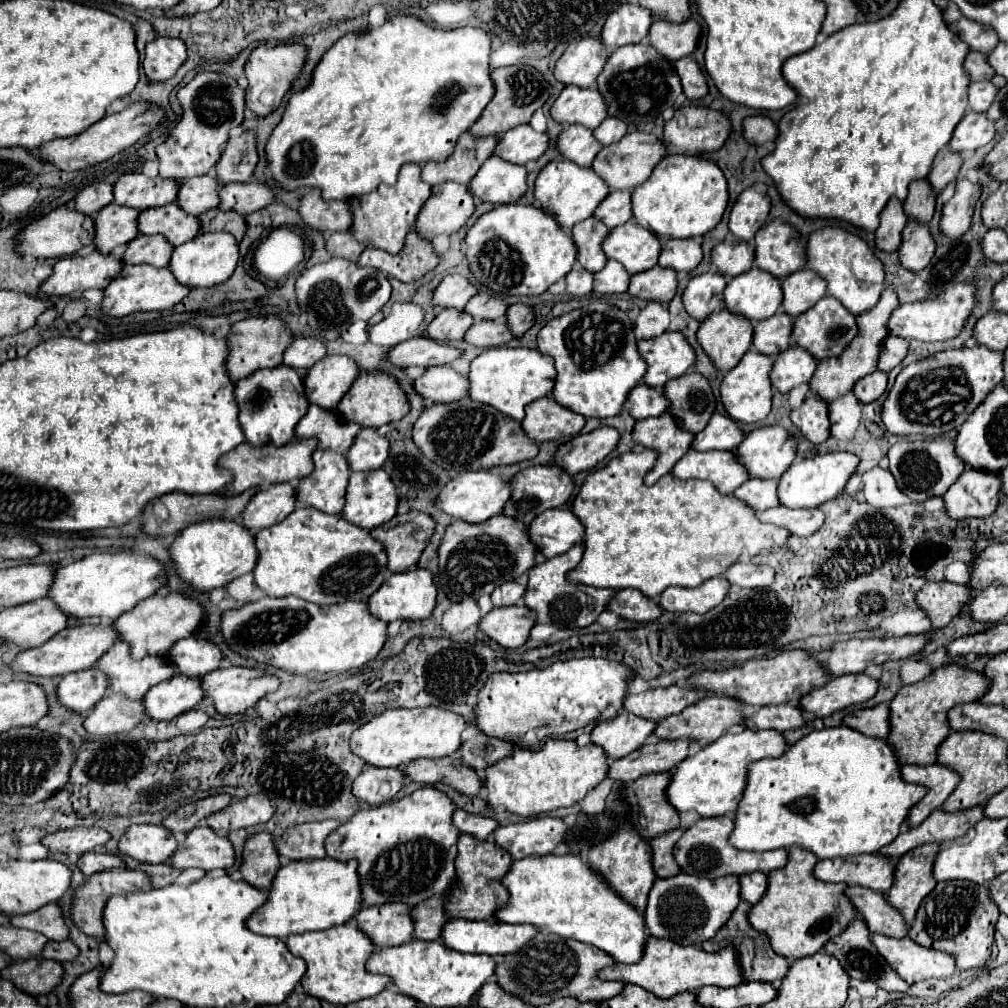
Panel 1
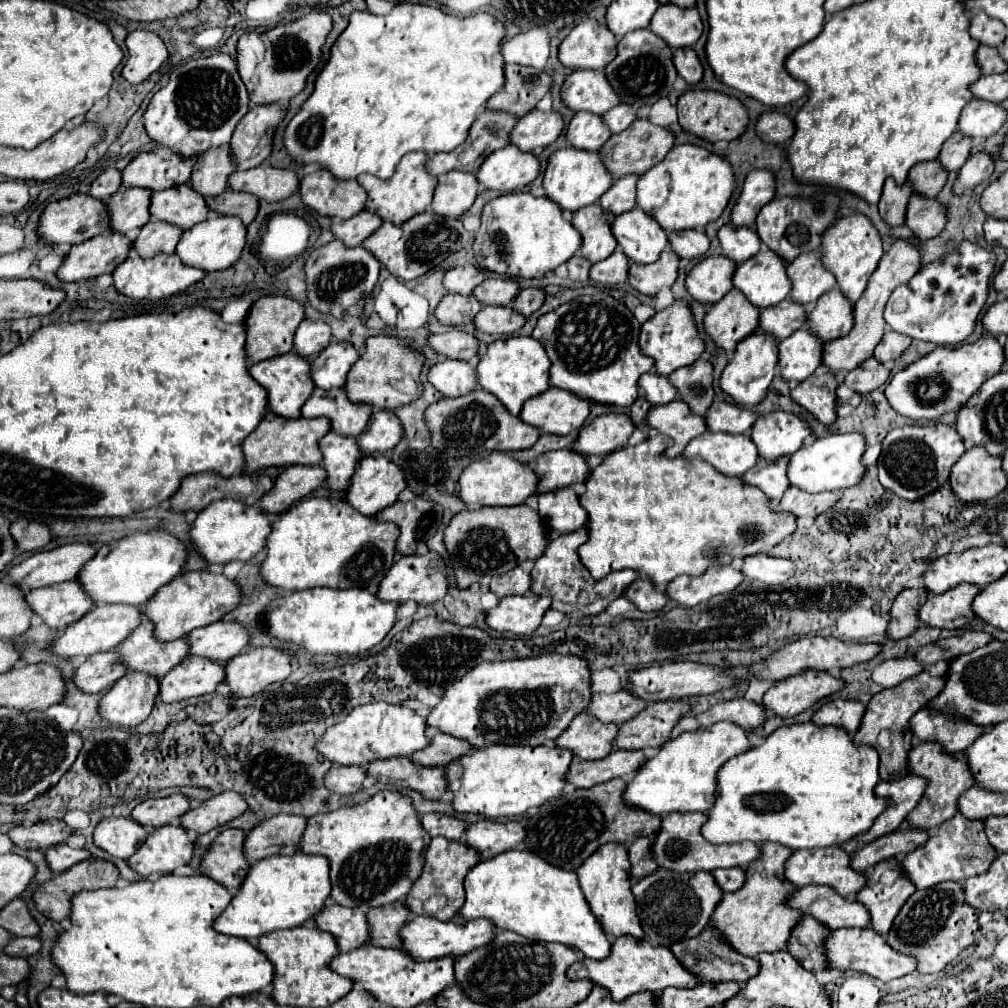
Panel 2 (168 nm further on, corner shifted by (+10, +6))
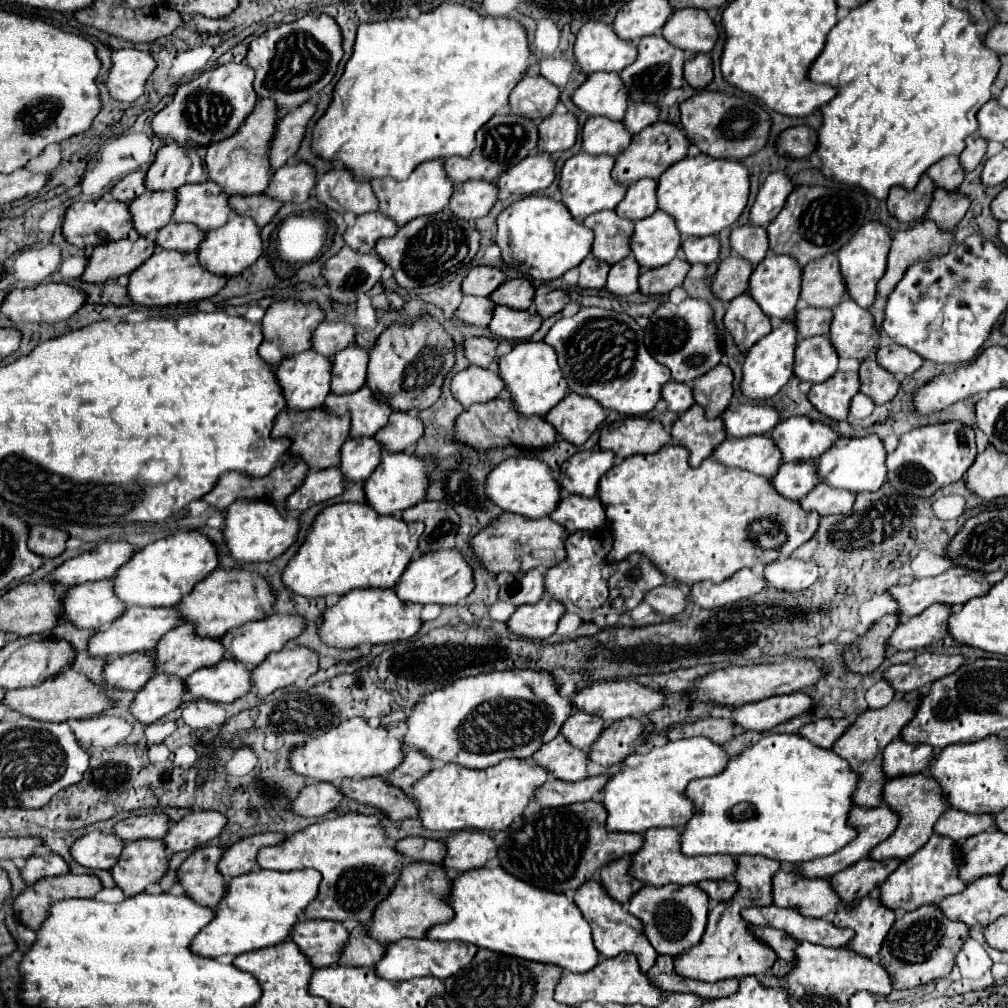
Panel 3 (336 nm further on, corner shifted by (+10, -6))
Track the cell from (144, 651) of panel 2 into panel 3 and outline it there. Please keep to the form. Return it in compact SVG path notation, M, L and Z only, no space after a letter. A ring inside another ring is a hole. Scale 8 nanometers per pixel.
M179 624L169 630L153 648L155 674L171 674L183 678L199 668L213 666L225 658L219 640L193 634L191 624Z

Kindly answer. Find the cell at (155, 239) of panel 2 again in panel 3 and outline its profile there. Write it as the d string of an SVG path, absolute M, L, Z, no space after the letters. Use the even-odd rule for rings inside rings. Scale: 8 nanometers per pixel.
M167 224L157 232L155 244L157 248L177 250L177 252L193 252L197 244L205 238L205 232L197 232L193 224Z

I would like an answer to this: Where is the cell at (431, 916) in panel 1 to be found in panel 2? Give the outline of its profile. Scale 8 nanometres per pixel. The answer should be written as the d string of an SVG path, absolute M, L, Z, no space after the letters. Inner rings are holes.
M403 900L381 908L369 908L369 944L379 948L401 948L399 930L409 914Z

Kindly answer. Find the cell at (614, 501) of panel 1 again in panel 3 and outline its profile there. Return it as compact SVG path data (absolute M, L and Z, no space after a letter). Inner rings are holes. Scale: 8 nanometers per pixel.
M663 446L655 454L635 454L617 462L599 480L597 496L605 508L607 522L611 522L611 552L609 564L623 562L631 554L643 554L649 562L679 586L697 582L721 582L741 568L761 568L777 558L787 558L795 548L805 544L817 530L817 512L805 512L797 502L777 496L769 488L767 478L739 468L717 464L713 458L691 468L687 464L689 450L683 446Z

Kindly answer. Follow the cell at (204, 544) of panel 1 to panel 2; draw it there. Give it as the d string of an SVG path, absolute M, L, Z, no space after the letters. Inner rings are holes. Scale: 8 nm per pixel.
M225 498L209 504L199 512L197 520L193 522L191 540L195 542L197 552L207 560L207 564L227 564L233 560L247 562L265 548L269 530L269 516L259 506L247 506L233 498Z

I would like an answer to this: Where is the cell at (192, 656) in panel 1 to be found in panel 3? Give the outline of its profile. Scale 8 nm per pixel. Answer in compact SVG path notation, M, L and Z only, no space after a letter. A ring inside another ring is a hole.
M273 614L273 616L265 616L263 620L255 620L255 622L247 622L239 628L229 630L225 636L219 638L219 642L223 644L225 652L237 660L243 662L245 666L257 666L261 664L261 660L265 660L265 656L269 652L279 652L289 640L293 640L295 636L299 636L303 630L303 620L299 616L289 616L289 614Z

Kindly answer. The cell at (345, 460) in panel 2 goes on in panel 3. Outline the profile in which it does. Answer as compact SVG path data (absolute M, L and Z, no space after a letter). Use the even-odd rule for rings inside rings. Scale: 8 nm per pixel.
M375 438L369 440L347 440L341 446L339 470L347 482L367 480L373 468L381 462L383 450Z

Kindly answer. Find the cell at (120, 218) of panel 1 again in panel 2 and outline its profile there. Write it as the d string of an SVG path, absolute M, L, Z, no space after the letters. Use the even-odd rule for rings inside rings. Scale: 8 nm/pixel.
M121 188L115 192L109 202L111 230L131 234L137 228L143 228L149 222L149 188Z

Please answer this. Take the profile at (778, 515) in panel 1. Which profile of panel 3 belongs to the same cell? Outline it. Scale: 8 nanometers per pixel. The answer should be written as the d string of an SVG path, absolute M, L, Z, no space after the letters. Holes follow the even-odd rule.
M817 484L807 496L797 500L799 506L807 512L817 512L819 516L827 514L845 514L853 508L853 494L829 488L825 484Z

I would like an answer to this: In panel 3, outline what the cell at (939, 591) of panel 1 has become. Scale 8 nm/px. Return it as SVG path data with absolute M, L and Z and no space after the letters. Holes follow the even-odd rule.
M887 614L879 618L873 628L857 642L853 642L845 652L845 664L849 670L859 674L871 674L887 658L887 640L899 624L897 614Z

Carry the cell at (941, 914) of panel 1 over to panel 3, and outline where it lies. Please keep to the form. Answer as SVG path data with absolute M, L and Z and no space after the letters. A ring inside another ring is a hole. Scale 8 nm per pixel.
M925 904L913 912L905 912L891 926L879 962L889 970L895 980L895 990L915 988L937 978L949 976L955 966L955 956L969 936L969 928L959 920L949 920L937 904Z

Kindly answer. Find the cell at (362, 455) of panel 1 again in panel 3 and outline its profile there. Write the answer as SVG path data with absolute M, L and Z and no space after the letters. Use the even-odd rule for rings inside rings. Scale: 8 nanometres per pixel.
M393 412L389 422L381 432L375 434L375 440L381 444L383 452L409 452L411 446L415 448L417 440L423 434L423 424L415 414L407 412Z

